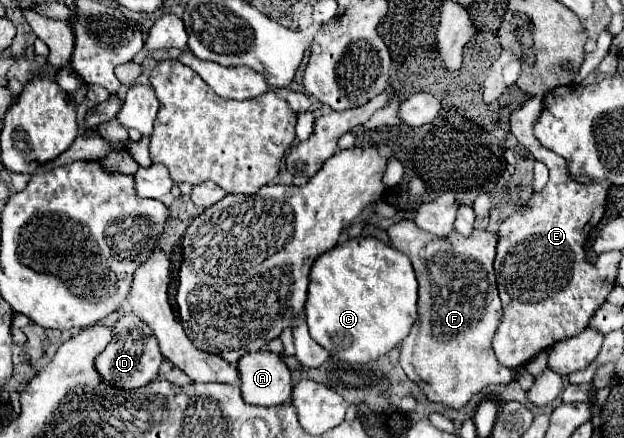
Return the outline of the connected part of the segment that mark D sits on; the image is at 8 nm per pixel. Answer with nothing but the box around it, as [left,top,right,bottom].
[97,312,163,388]

